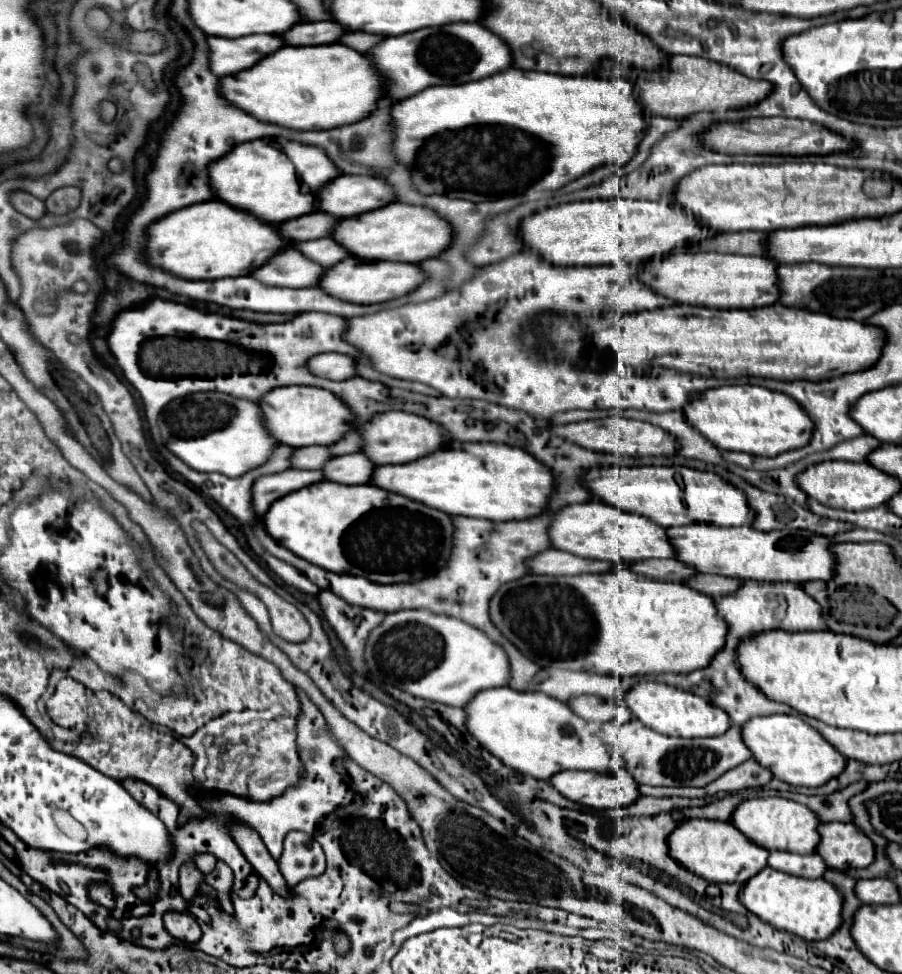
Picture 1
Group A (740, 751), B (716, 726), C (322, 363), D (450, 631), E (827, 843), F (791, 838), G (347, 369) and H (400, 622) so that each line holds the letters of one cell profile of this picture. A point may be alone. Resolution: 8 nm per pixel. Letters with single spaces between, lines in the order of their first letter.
A
B
C G
D H
E
F

